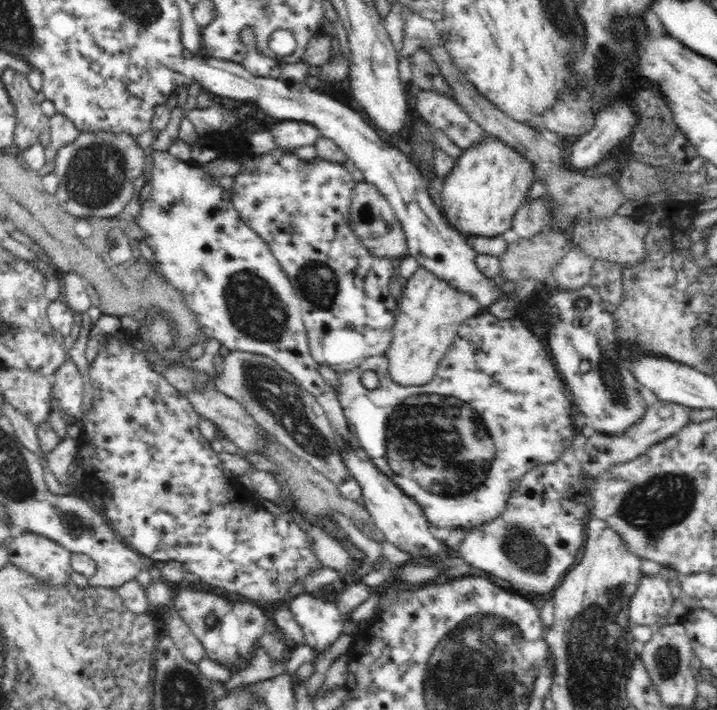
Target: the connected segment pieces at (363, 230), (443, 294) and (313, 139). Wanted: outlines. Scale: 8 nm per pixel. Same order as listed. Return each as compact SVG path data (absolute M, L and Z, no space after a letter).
M364 180L354 186L349 218L353 232L372 255L388 257L396 262L407 255L406 236L395 217L392 205L373 184Z
M420 265L403 287L402 296L397 301L397 315L392 330L391 344L385 353L389 360L390 377L394 383L402 386L423 385L429 383L436 374L436 368L445 352L452 346L458 327L466 319L483 313L482 306L476 297L452 287L448 281L442 280Z
M282 121L268 132L274 137L277 148L286 153L316 145L321 138L318 128L306 122Z

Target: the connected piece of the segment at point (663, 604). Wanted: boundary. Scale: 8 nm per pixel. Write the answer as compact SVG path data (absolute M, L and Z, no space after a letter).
M660 574L640 577L638 588L630 600L631 626L655 628L658 622L668 617L675 600L672 598L668 583Z

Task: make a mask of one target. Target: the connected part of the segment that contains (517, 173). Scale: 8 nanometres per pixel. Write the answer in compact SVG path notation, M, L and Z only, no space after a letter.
M486 135L478 146L463 150L454 168L441 180L442 209L449 225L463 237L501 236L512 228L516 211L526 202L534 180L535 167L503 140Z

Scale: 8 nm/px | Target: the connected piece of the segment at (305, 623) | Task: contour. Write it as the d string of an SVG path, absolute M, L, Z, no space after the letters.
M298 594L290 602L290 611L299 622L305 645L324 653L343 633L343 621L336 602L322 600L318 594Z

